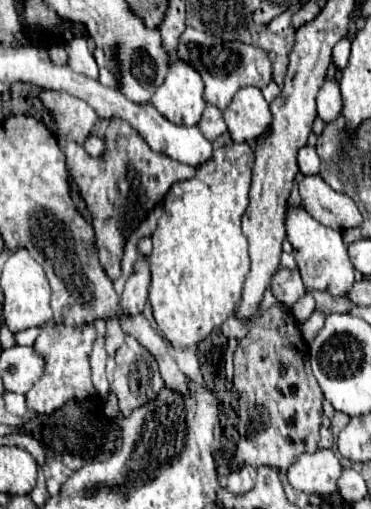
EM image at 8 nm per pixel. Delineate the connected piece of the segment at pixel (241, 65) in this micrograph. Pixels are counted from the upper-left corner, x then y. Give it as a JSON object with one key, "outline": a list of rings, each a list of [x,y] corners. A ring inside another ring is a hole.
{"outline":[[[186,27],[186,31],[180,35],[176,59],[192,65],[202,75],[204,101],[210,105],[216,105],[218,109],[226,109],[238,89],[246,85],[264,87],[272,81],[272,61],[262,49],[246,43],[224,43],[192,27]]]}

